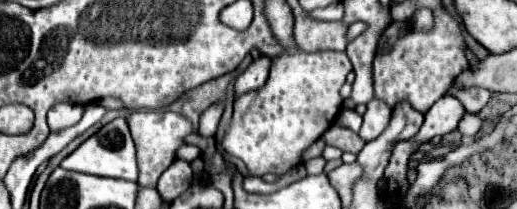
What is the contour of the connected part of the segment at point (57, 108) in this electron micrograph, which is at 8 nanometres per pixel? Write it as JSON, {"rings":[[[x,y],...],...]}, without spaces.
{"rings":[[[61,101],[49,109],[47,123],[49,123],[49,129],[63,129],[63,127],[75,125],[81,119],[81,115],[83,115],[83,105]]]}

